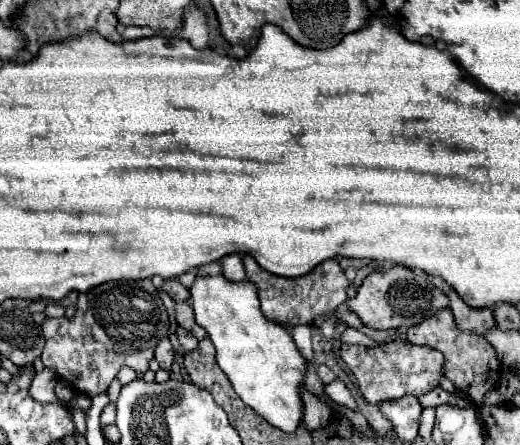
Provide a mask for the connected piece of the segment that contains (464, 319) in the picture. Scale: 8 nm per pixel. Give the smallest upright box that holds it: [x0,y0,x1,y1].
[448,290,494,334]

